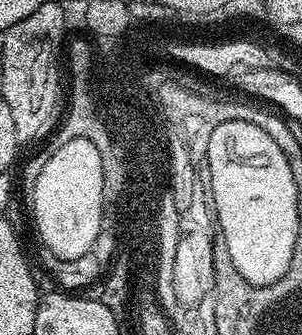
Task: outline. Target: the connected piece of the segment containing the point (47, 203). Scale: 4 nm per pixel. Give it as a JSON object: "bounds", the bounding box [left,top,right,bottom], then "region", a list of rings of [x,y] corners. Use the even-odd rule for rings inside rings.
{"bounds":[29,137,102,260],"region":[[[77,137],[65,143],[50,156],[49,161],[37,176],[36,185],[29,194],[31,209],[35,212],[35,225],[39,228],[42,248],[48,249],[54,256],[61,259],[73,260],[78,256],[89,253],[95,229],[99,229],[99,183],[102,181],[101,155],[97,147],[87,138]]]}

